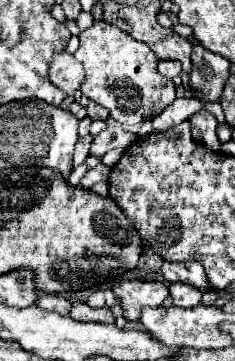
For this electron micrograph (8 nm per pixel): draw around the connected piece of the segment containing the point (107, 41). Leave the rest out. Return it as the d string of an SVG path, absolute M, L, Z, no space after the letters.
M95 20L91 28L87 28L79 34L79 40L81 40L81 44L75 52L75 58L85 66L85 82L81 86L81 92L89 100L105 106L109 110L111 118L117 120L119 124L139 126L143 120L149 120L149 118L161 114L175 100L175 84L173 84L173 80L163 78L157 72L159 58L149 50L147 44L133 40L129 34L125 34L123 30L119 30L113 24L107 24L105 20Z

